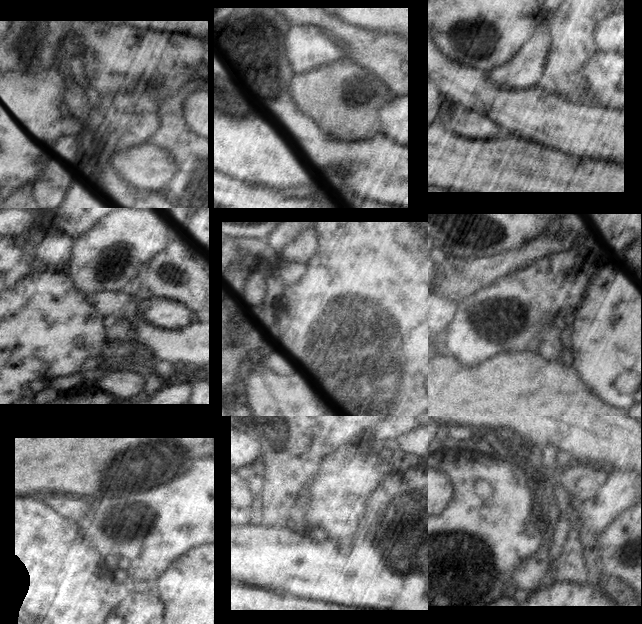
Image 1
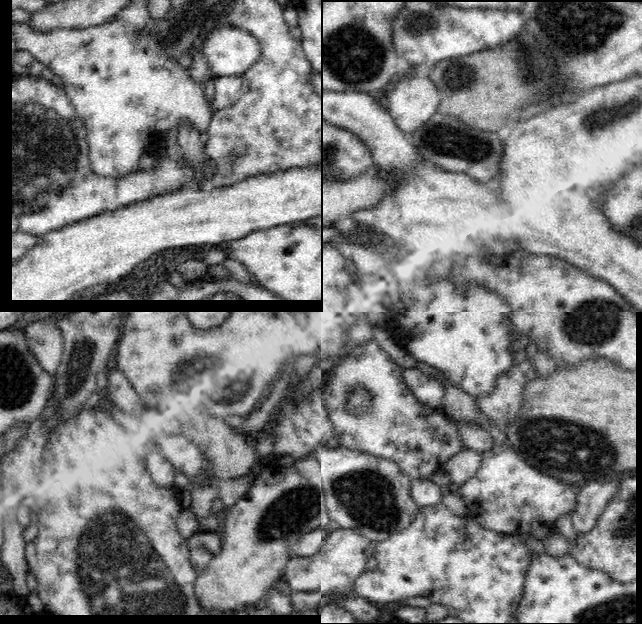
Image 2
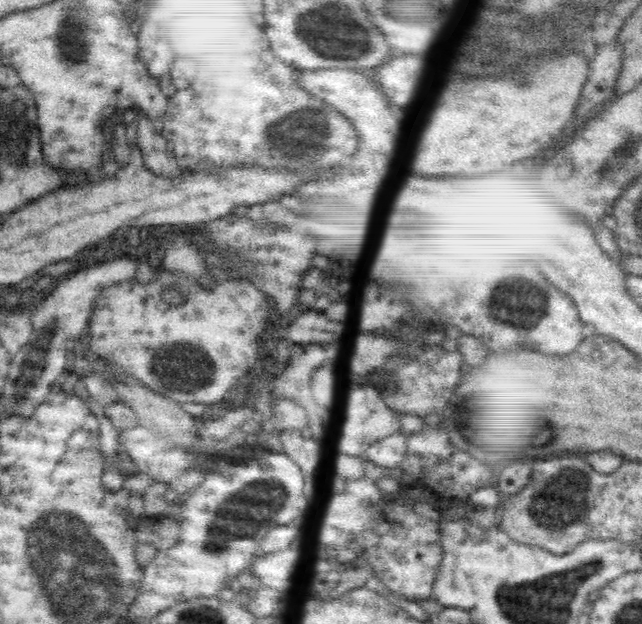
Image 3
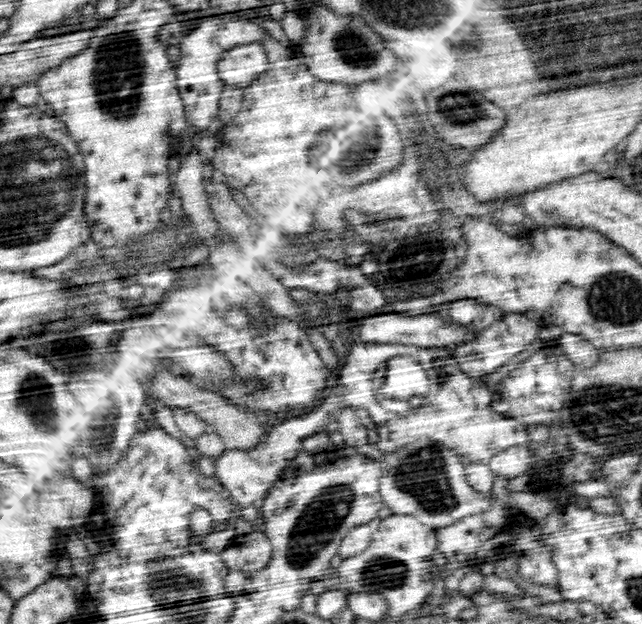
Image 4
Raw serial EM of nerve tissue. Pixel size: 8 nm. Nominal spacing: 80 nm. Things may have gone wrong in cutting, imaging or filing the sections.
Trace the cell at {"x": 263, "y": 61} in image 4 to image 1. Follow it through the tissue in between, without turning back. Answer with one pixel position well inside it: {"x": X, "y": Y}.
{"x": 617, "y": 34}

